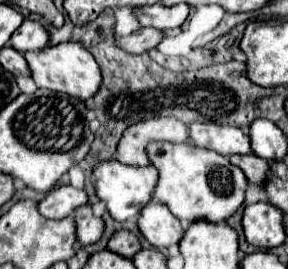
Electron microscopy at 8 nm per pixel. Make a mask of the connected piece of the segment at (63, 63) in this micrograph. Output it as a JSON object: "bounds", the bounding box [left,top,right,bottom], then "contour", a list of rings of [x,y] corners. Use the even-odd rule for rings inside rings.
{"bounds":[25,42,101,100],"contour":[[[61,42],[57,46],[47,46],[37,52],[27,52],[25,60],[29,62],[31,78],[37,88],[49,88],[53,92],[65,92],[69,96],[87,100],[91,98],[101,84],[101,72],[93,54],[81,42]]]}

